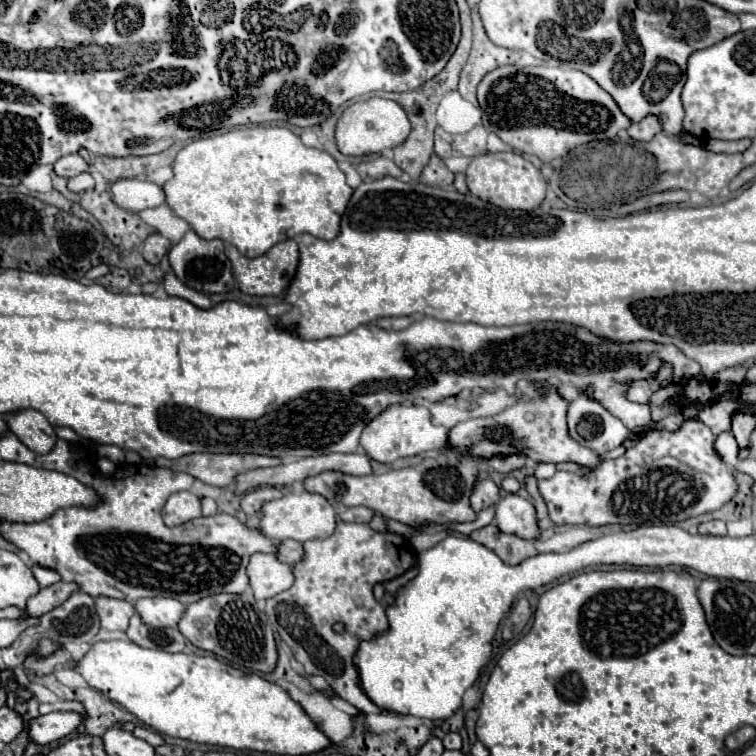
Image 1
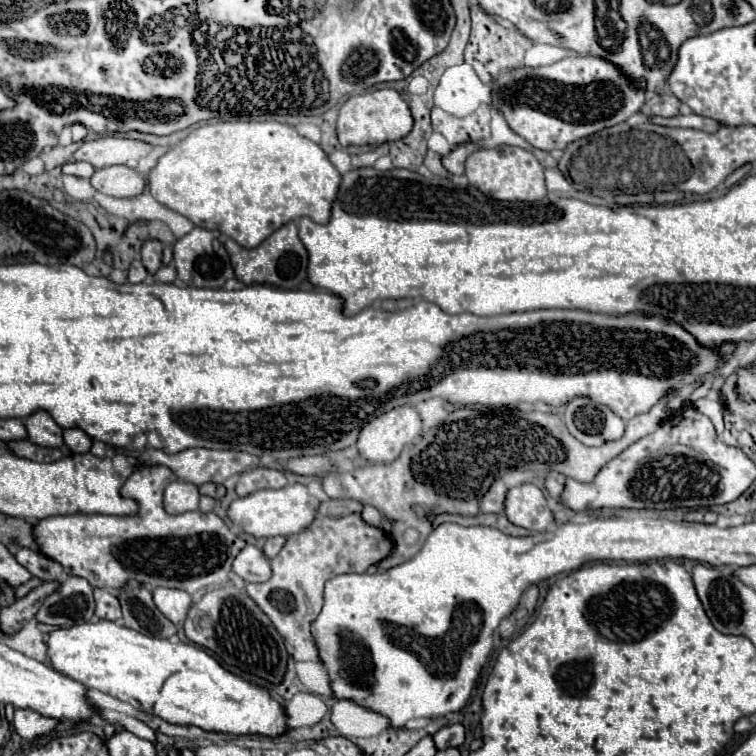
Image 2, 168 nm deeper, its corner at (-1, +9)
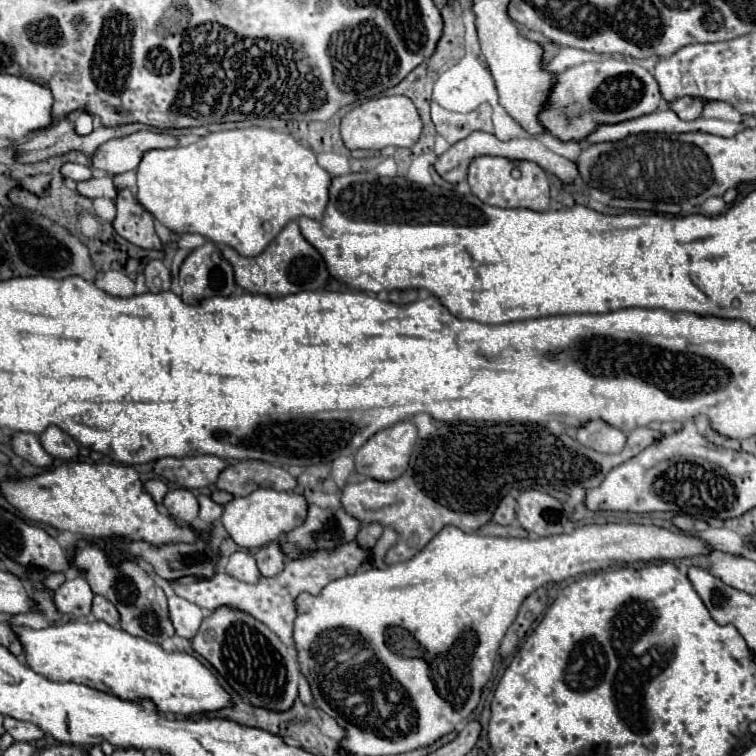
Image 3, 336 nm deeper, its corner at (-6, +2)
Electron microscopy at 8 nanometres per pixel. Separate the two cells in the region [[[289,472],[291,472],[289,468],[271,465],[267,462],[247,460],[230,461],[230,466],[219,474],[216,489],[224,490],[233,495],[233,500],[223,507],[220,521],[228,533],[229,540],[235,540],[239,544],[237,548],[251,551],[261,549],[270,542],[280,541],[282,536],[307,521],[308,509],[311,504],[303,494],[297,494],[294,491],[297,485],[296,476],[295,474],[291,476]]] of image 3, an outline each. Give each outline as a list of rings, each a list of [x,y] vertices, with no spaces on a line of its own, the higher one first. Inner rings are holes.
[[[256,460],[230,461],[230,466],[219,474],[216,482],[216,489],[229,492],[233,497],[245,497],[259,488],[278,490],[278,492],[291,492],[296,488],[296,476],[289,474],[289,468],[271,465],[267,462]]]
[[[259,488],[245,497],[233,497],[223,507],[220,521],[228,533],[229,540],[235,540],[241,550],[258,550],[261,547],[278,542],[282,536],[303,525],[307,521],[310,502],[303,494],[295,491],[278,492],[268,488]]]

